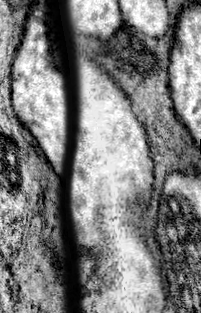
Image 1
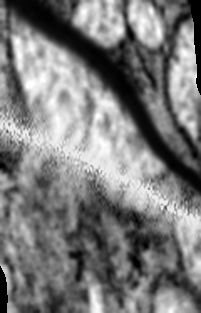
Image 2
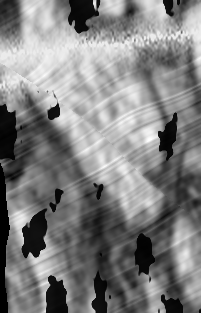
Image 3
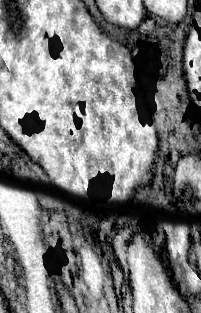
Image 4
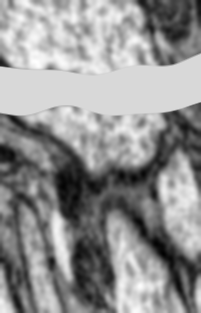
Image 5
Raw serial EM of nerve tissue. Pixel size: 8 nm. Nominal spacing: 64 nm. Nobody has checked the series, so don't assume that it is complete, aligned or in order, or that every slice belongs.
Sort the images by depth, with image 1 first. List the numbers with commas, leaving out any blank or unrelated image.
1, 2, 3, 4, 5

